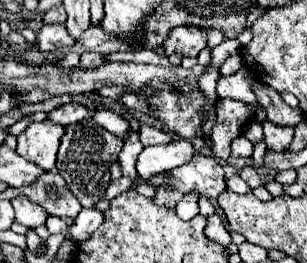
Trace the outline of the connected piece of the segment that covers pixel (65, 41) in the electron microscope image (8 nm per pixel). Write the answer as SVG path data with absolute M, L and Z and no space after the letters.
M65 25L57 27L43 27L37 33L37 49L47 53L47 51L59 51L63 47L73 45L73 39L69 39L69 33L65 31Z

